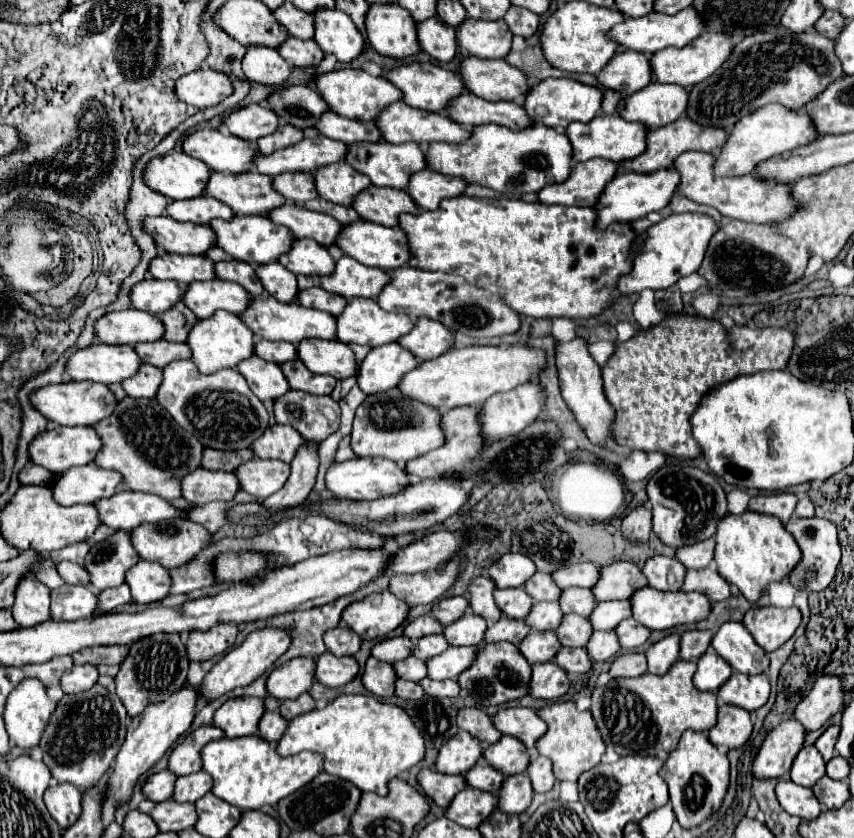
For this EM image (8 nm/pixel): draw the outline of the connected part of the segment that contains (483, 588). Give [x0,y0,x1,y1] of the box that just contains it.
[467,576,501,626]

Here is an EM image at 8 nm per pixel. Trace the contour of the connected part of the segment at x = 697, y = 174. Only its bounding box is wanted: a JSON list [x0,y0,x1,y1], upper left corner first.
[673,152,795,224]

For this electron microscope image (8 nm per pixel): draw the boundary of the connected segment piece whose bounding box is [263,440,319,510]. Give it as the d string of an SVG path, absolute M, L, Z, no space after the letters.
M305 440L305 448L297 450L297 456L291 462L291 476L285 486L263 500L269 510L281 510L301 504L313 490L319 470L319 444Z

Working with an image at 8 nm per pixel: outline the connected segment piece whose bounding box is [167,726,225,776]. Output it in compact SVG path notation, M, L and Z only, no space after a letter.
M201 726L187 734L187 738L177 744L169 754L169 770L175 772L175 776L185 776L201 770L201 748L211 742L225 736L223 730L217 726Z

